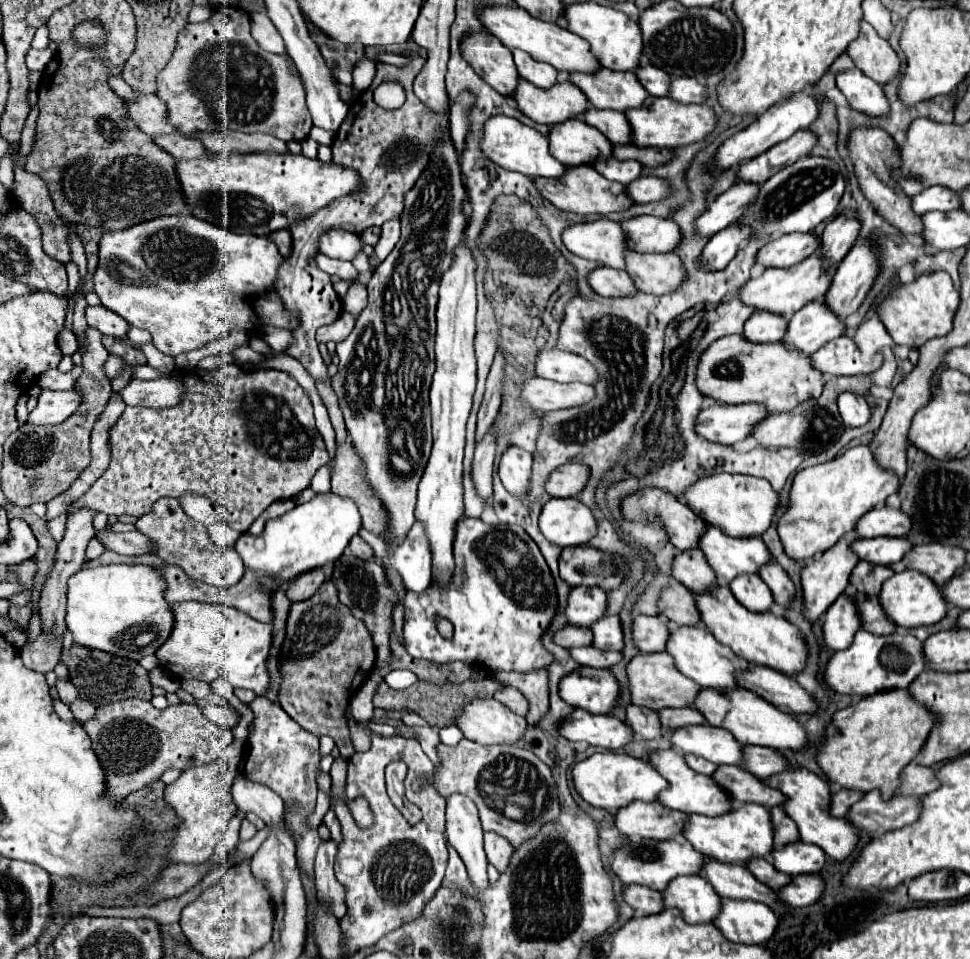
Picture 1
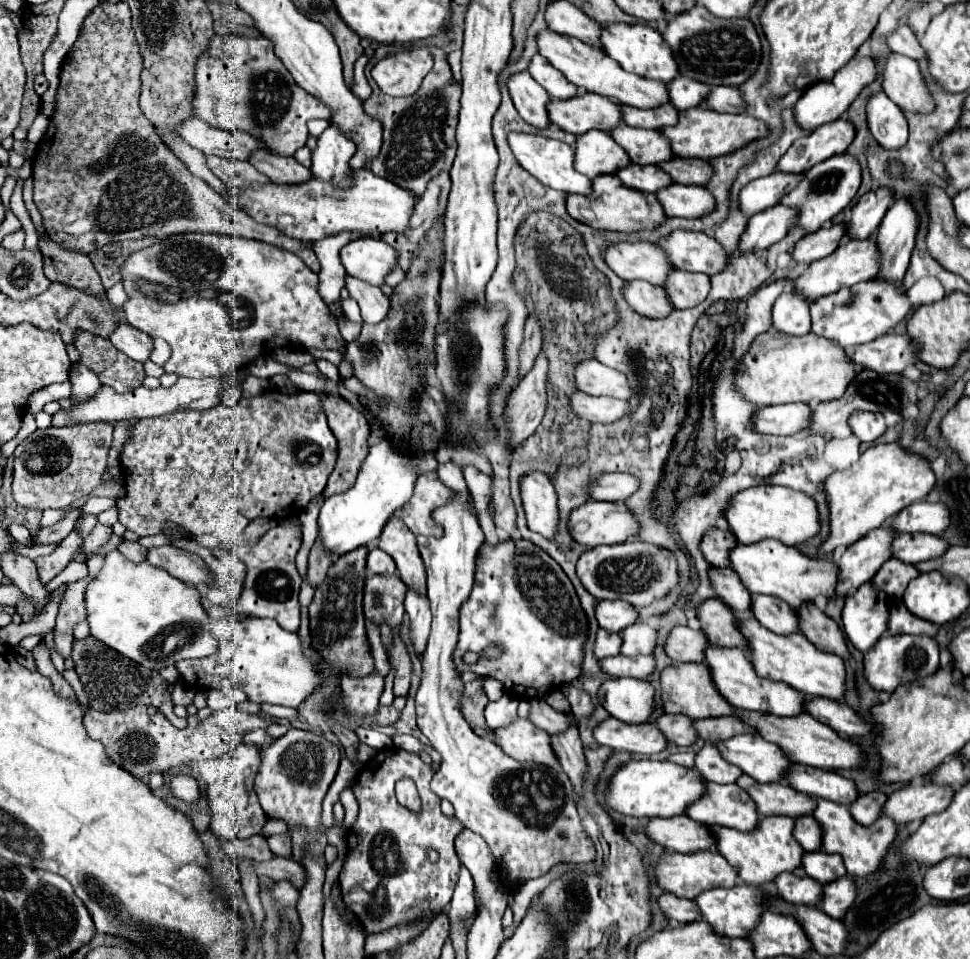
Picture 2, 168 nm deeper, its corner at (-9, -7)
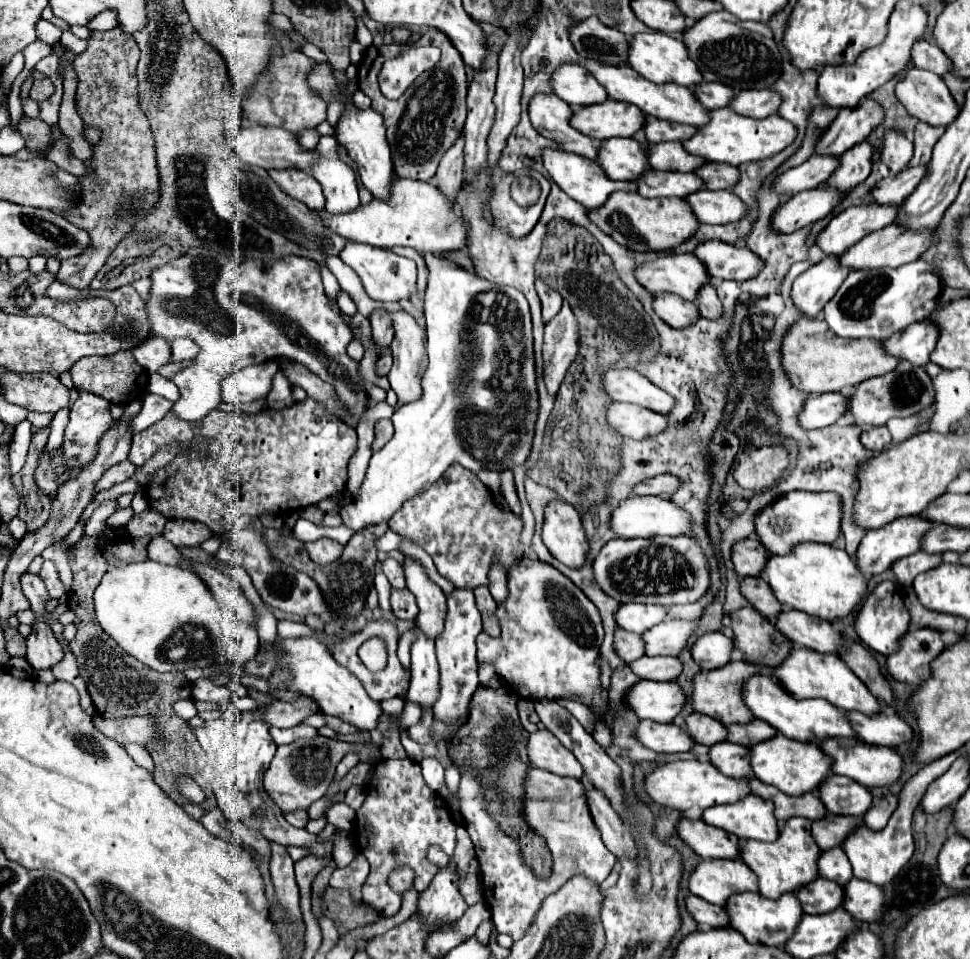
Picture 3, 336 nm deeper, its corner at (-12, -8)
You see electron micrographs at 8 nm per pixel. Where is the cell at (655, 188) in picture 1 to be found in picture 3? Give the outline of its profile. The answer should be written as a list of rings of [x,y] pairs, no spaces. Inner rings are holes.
[[[697,190],[685,196],[685,202],[701,224],[727,224],[745,214],[745,204],[731,190]]]

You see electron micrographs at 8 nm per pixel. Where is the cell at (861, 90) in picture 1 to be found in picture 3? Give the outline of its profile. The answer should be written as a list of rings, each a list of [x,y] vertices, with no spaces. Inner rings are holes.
[[[887,130],[881,148],[881,160],[889,166],[889,170],[903,170],[913,156],[913,144],[899,130]]]

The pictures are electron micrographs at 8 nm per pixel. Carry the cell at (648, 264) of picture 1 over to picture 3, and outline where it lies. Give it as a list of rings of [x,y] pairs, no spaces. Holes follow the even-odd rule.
[[[705,284],[699,290],[697,308],[699,308],[699,314],[705,316],[705,318],[717,318],[717,316],[721,316],[721,302],[719,302],[719,298],[715,294],[715,288],[711,284]]]

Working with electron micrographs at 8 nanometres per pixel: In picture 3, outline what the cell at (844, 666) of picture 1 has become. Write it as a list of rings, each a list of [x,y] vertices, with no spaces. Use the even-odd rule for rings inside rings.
[[[909,630],[899,640],[899,650],[887,656],[887,676],[897,682],[921,684],[929,678],[929,662],[937,658],[943,648],[937,630]]]

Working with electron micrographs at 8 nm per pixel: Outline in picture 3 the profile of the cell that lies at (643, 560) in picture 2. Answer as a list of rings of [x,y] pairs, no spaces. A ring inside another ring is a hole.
[[[687,536],[665,538],[613,538],[609,540],[597,560],[593,560],[593,576],[597,586],[617,602],[641,604],[687,604],[699,600],[709,588],[707,560],[699,544]]]

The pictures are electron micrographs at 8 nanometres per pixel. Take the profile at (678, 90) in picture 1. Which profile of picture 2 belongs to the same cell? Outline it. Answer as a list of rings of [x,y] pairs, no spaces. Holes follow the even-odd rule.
[[[718,87],[706,97],[706,105],[718,113],[744,113],[746,101],[738,87]]]

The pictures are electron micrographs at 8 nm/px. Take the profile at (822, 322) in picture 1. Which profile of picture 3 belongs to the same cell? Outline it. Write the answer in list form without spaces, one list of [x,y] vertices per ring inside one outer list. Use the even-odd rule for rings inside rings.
[[[925,260],[909,262],[901,268],[851,272],[837,294],[825,304],[823,314],[829,330],[843,338],[885,340],[913,322],[925,320],[941,292],[941,280]]]

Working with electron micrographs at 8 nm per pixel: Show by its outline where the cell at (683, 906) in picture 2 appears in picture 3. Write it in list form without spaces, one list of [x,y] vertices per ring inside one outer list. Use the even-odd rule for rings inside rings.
[[[693,894],[685,898],[685,908],[693,916],[693,920],[701,926],[707,924],[711,928],[717,928],[717,926],[727,926],[727,922],[729,922],[729,918],[721,906],[705,902]]]

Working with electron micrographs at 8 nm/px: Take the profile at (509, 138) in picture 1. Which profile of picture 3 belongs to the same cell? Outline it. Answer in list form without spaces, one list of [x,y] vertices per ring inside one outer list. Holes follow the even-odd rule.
[[[545,148],[545,150],[541,150],[541,158],[543,158],[545,170],[549,172],[549,178],[551,178],[567,196],[571,196],[573,200],[577,200],[579,204],[583,204],[583,206],[589,208],[589,210],[603,206],[603,202],[605,202],[605,200],[609,198],[609,194],[615,192],[615,190],[631,190],[631,192],[637,190],[635,182],[615,182],[615,180],[609,180],[609,178],[603,174],[603,170],[599,168],[597,162],[593,162],[593,160],[581,156],[581,154],[571,154],[571,152],[561,150],[561,148],[557,148],[557,150]]]

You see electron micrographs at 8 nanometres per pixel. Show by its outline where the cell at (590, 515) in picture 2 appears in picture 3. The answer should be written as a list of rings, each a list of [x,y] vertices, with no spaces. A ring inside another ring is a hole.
[[[633,496],[621,500],[619,506],[611,512],[611,530],[621,538],[655,538],[655,536],[681,536],[689,532],[689,514],[679,510],[669,500],[659,496]]]

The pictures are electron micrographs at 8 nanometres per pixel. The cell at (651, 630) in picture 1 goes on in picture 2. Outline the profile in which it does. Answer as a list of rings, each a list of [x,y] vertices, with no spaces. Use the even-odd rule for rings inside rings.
[[[674,627],[668,641],[666,653],[674,663],[702,663],[704,651],[708,649],[708,639],[702,631],[694,631],[690,627]]]

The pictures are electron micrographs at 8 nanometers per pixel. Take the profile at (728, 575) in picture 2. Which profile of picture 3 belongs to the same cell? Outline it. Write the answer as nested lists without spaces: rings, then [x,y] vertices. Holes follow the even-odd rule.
[[[757,576],[743,578],[739,584],[739,590],[745,596],[745,600],[749,602],[749,606],[757,608],[761,612],[761,616],[765,616],[769,620],[773,620],[783,610],[783,606],[777,602],[773,592],[769,590],[767,582]]]

